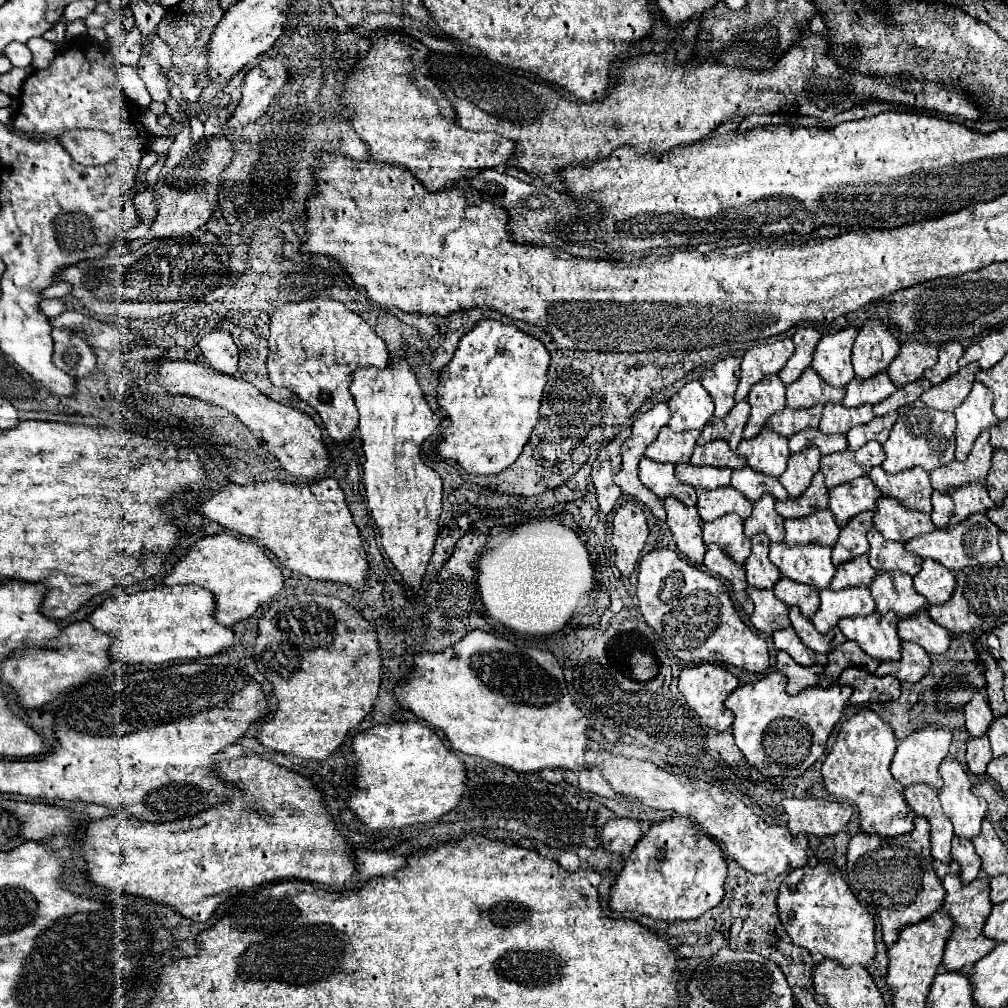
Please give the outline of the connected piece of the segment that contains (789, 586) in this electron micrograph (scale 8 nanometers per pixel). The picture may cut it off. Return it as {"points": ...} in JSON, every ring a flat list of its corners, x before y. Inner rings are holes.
{"points":[[779,578,773,592,779,600,783,600,787,606,797,606,803,616,811,618,819,608,819,590,807,584,797,584,789,578]]}

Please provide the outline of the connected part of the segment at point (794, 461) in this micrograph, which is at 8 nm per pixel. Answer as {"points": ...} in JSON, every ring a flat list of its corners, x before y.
{"points":[[807,448,789,456,787,470,779,476,779,482,785,486,789,496,799,496,809,486,809,480,819,470,819,448]]}

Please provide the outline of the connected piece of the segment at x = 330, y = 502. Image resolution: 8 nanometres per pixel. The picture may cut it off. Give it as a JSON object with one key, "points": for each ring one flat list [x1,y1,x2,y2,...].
{"points":[[337,480,311,484,257,482,251,486,227,484,219,494,211,496,201,510,209,520,259,540,277,560,293,572,335,584,347,584,355,590,367,588,369,562,361,544,359,530,353,522,345,494]]}

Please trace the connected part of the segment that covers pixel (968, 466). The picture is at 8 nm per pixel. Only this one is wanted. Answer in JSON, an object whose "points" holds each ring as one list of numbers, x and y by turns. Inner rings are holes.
{"points":[[985,430,975,440,973,450,969,452,969,456,963,462,953,460,951,464,945,464,929,474,933,488,945,490,945,488,955,488,955,486,961,486,961,484,967,484,973,480,985,482,985,476,991,466,989,464,991,454,993,454,993,448,989,444,989,430]]}

